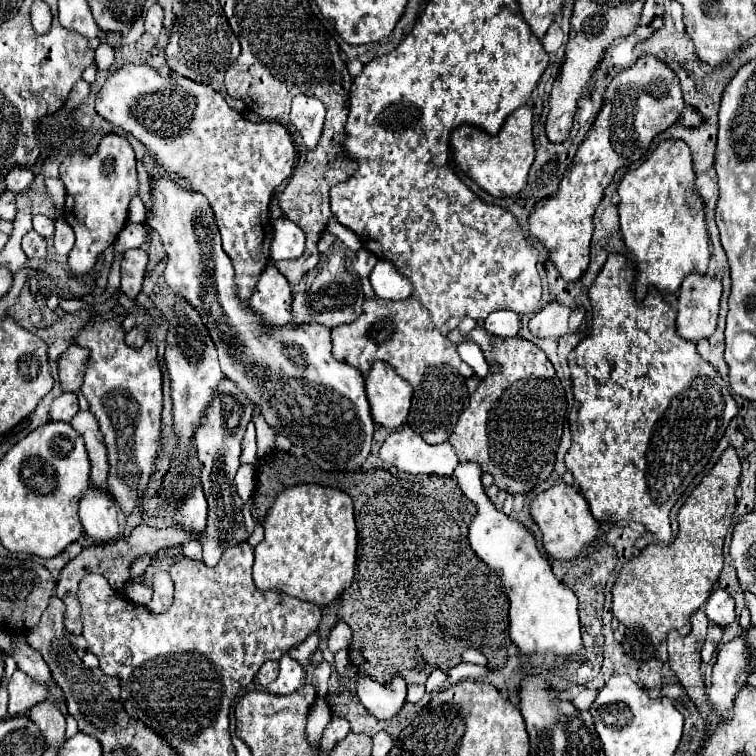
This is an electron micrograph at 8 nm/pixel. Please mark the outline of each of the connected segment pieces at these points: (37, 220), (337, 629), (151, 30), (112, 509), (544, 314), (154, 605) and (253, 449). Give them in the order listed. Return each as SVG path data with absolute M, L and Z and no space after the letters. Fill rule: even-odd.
M35 215L33 217L33 229L41 235L41 237L51 237L55 233L55 227L53 227L53 221L45 215Z
M339 621L329 633L329 649L337 653L341 649L349 649L349 645L351 645L351 629L345 621Z
M155 3L145 17L145 33L149 33L151 37L159 37L161 29L163 29L163 9Z
M89 487L79 501L79 519L83 531L93 541L115 541L119 533L117 507L109 495L95 487Z
M553 301L535 313L535 317L529 321L529 331L541 339L545 337L559 339L561 335L567 333L569 315L571 315L569 307L563 307Z
M155 571L153 573L153 599L147 605L153 613L163 613L173 603L173 581L169 573Z
M253 423L247 425L245 437L243 437L243 451L241 451L241 463L253 463L257 455L257 445L255 445L255 427Z

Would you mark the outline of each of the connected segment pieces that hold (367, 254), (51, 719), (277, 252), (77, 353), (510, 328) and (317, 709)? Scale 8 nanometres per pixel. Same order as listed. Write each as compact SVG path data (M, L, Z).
M361 247L361 249L355 253L355 259L353 259L351 267L353 267L353 271L355 271L359 277L369 277L371 269L375 267L375 263L377 263L377 257L375 257L371 251L367 251L365 247Z
M43 701L31 709L29 717L39 727L41 735L45 739L45 745L59 751L63 747L63 743L67 741L65 717L61 715L59 707L55 707L55 703L51 703L51 701Z
M279 217L275 223L275 235L271 243L271 259L297 259L305 249L305 233L287 217Z
M69 345L59 357L59 381L63 391L79 391L89 351L79 345Z
M495 311L487 317L487 331L491 335L497 335L497 337L517 337L519 333L519 325L521 325L521 317L511 313L511 311Z
M319 697L315 701L315 705L311 707L311 715L309 715L309 721L307 721L307 737L309 737L311 745L315 745L315 747L319 745L323 729L329 723L329 719L331 719L331 709L325 703L325 699Z

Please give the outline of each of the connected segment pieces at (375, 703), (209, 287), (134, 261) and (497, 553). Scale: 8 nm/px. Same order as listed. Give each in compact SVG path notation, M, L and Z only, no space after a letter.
M349 661L345 667L345 677L355 683L357 695L367 711L379 721L387 721L395 717L401 707L405 705L405 681L401 677L393 677L389 683L377 683L373 679L367 679L359 675Z
M157 175L157 179L151 183L151 199L153 199L153 211L147 215L145 223L159 233L159 237L161 237L161 241L163 241L163 247L165 247L165 251L167 251L165 281L167 281L167 285L169 285L179 297L183 297L187 303L191 303L191 307L195 307L195 309L199 311L199 315L201 315L205 327L209 329L209 333L211 333L211 337L213 337L213 343L215 343L215 347L217 347L217 351L219 351L219 363L221 363L223 375L225 375L227 379L235 381L237 387L239 387L243 393L247 393L247 397L251 399L251 403L255 403L255 405L261 409L261 413L265 415L265 421L267 421L273 429L277 429L279 433L283 433L285 437L289 437L293 445L301 445L303 451L305 451L305 457L307 457L311 463L319 465L323 471L357 471L357 469L361 469L361 465L367 461L369 451L371 451L371 441L373 441L373 433L375 433L375 423L373 423L373 419L371 419L369 401L367 401L367 395L365 395L365 379L363 379L363 375L359 373L359 369L355 369L355 367L351 367L351 365L347 365L347 363L343 363L343 361L337 361L337 359L333 357L329 331L327 331L325 327L321 327L321 325L317 325L317 323L305 323L305 325L293 327L293 325L289 323L287 327L279 327L277 331L275 331L275 329L271 331L271 329L265 329L265 325L261 323L261 319L259 319L255 313L251 313L251 311L247 309L247 305L239 303L239 299L235 297L233 265L231 265L231 259L227 257L227 253L225 253L223 247L221 247L221 237L219 237L219 229L215 227L213 211L211 211L207 199L205 199L203 195L191 193L191 191L187 191L187 189L181 189L177 183L169 181L169 179L161 177L161 175Z
M134 248L124 253L121 261L121 289L133 299L141 291L141 283L147 269L147 252Z
M459 463L453 471L453 477L459 481L463 495L467 495L477 505L477 515L469 525L469 543L471 549L501 577L501 585L509 599L509 637L517 645L519 653L585 657L579 629L577 597L553 575L549 561L539 553L535 545L535 537L519 521L493 507L481 483L479 463Z

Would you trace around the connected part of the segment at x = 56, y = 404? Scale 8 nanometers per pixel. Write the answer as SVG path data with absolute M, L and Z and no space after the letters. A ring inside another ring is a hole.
M63 393L59 395L53 403L51 403L51 419L53 421L65 421L69 423L75 413L79 411L79 405L77 405L77 395L75 393Z

